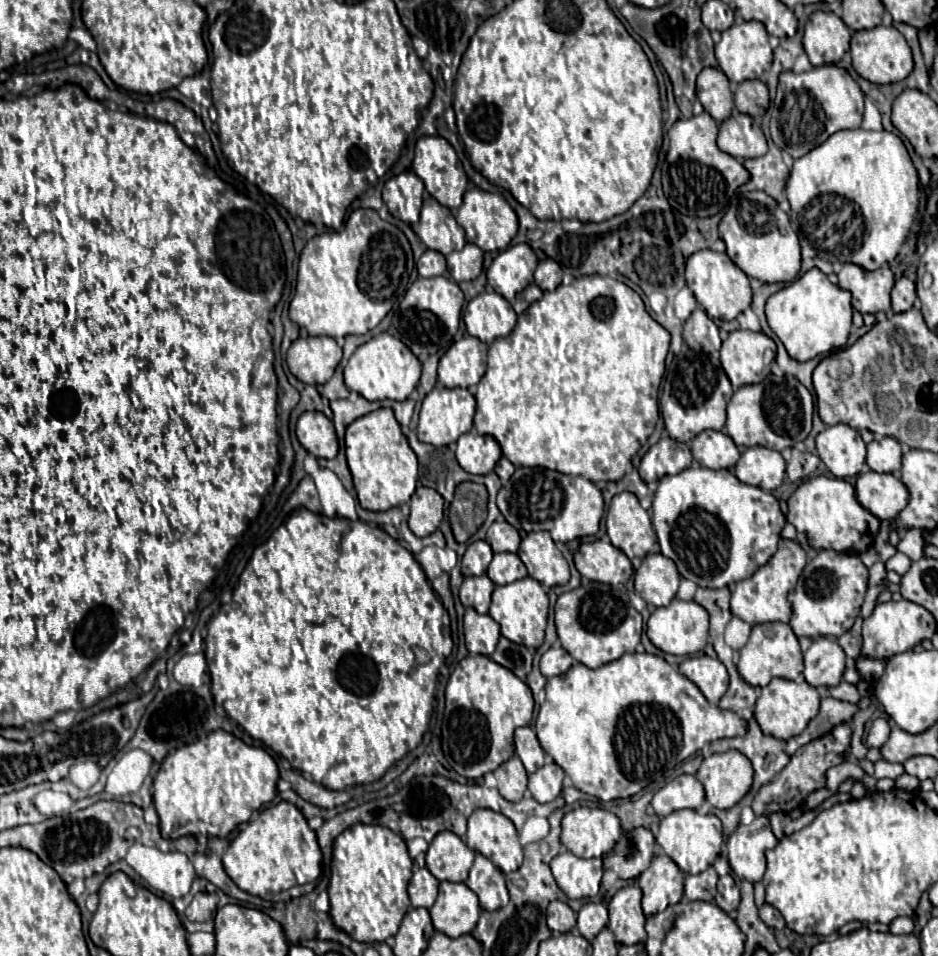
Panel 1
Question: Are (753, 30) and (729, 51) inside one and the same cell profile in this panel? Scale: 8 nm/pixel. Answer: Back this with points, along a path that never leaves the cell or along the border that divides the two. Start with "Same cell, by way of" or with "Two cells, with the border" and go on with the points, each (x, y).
Same cell, by way of (746, 42)

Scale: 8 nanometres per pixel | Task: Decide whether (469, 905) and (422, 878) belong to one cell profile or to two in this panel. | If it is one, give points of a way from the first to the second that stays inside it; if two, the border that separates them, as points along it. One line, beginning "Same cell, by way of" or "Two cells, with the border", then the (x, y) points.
Two cells, with the border (428, 909), (431, 909), (433, 907), (433, 904), (437, 899), (440, 883)

